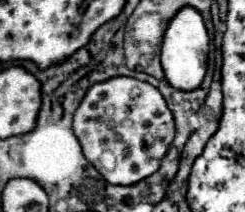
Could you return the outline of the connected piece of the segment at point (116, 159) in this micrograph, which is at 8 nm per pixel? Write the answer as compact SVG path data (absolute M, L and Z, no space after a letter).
M117 76L117 78L105 80L101 84L95 84L93 88L89 88L89 92L85 94L85 98L81 100L81 104L75 112L73 130L83 148L85 158L99 170L99 174L109 184L121 184L121 186L137 184L143 178L157 172L161 166L161 158L167 154L167 150L175 138L173 114L167 108L163 94L147 82L127 78L127 76Z

